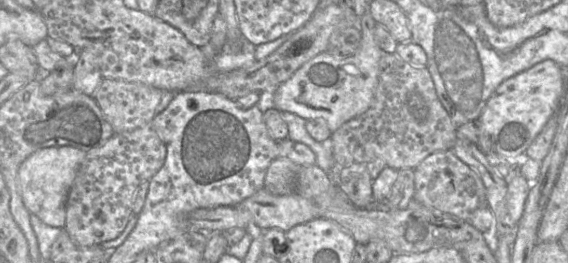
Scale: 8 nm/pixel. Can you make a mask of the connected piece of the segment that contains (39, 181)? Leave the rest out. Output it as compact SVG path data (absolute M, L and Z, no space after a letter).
M72 146L41 148L29 155L19 166L18 183L27 210L50 227L63 229L66 200L86 152Z

